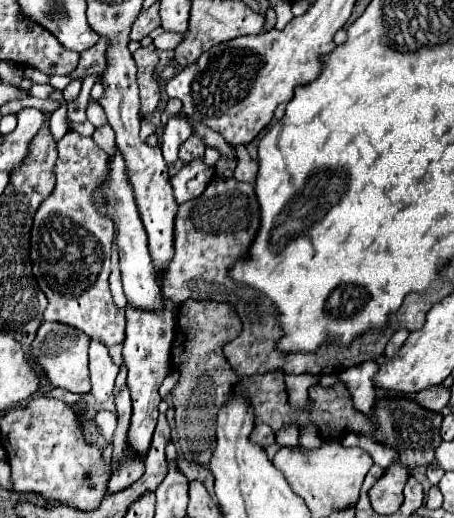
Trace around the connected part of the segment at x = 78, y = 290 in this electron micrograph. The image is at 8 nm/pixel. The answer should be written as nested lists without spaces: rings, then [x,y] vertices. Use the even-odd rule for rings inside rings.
[[[69,130],[57,142],[59,158],[53,166],[55,188],[33,218],[33,232],[53,226],[53,236],[31,236],[31,264],[37,284],[49,300],[45,320],[63,322],[83,330],[89,338],[101,340],[105,346],[121,344],[125,334],[125,312],[117,310],[109,292],[111,246],[115,230],[109,218],[99,216],[93,208],[93,192],[97,182],[107,174],[107,152],[93,138],[85,138]],[[55,226],[69,226],[67,232],[57,232]]]

